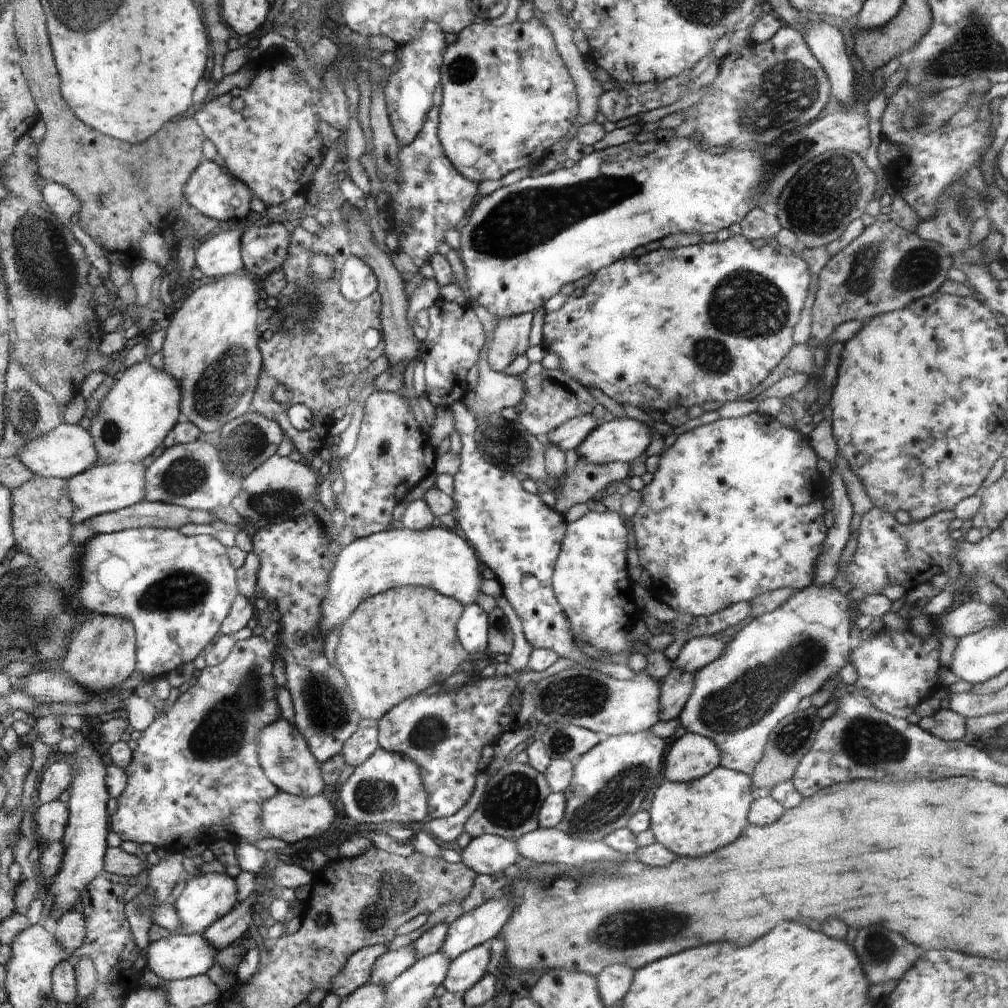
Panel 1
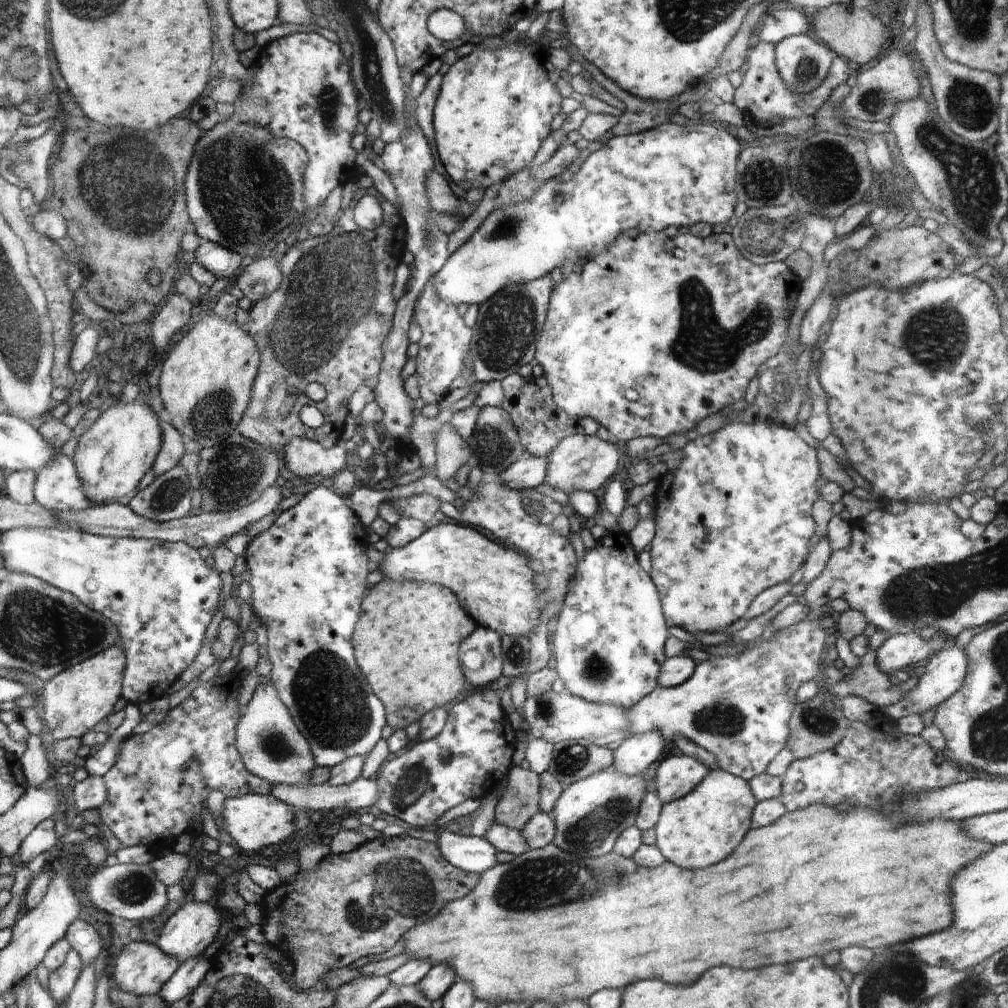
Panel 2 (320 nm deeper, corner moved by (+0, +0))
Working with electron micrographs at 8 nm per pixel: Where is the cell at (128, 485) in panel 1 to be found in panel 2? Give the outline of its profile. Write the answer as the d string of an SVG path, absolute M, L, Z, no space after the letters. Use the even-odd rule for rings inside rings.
M60 452L54 460L36 472L35 502L53 512L75 511L93 506L81 486L74 460Z

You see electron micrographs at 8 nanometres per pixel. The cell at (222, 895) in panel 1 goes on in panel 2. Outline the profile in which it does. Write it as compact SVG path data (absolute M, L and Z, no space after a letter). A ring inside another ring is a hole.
M195 900L182 905L178 912L167 918L156 944L171 957L176 957L180 964L200 957L200 954L214 942L214 938L217 938L218 928L225 919L225 915L216 910L217 907L208 903L197 903Z

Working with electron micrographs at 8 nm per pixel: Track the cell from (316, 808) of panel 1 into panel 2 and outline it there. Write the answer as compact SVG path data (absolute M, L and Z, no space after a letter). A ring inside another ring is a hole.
M248 793L247 795L226 797L221 817L224 821L224 830L235 842L235 847L244 852L256 852L264 846L274 846L288 840L294 834L294 816L296 810L292 805L270 795Z

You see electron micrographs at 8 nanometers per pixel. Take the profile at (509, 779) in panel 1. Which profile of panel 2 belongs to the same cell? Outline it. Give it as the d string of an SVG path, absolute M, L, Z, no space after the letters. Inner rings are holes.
M520 765L512 766L508 784L495 805L497 822L521 831L528 820L540 812L539 788L539 774Z

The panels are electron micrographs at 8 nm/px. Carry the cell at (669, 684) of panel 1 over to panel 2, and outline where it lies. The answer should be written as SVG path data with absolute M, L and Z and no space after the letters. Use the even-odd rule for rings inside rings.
M648 733L628 736L624 739L618 748L613 751L614 760L612 767L618 772L624 773L626 776L634 776L644 774L644 770L650 767L652 762L661 759L666 751L664 739L660 738L660 733Z

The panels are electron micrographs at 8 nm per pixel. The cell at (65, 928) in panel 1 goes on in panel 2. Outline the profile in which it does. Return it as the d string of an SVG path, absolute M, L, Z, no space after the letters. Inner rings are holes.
M71 948L59 969L48 974L42 974L45 987L58 1005L64 1005L64 1002L67 1001L82 969L83 964L80 955Z

